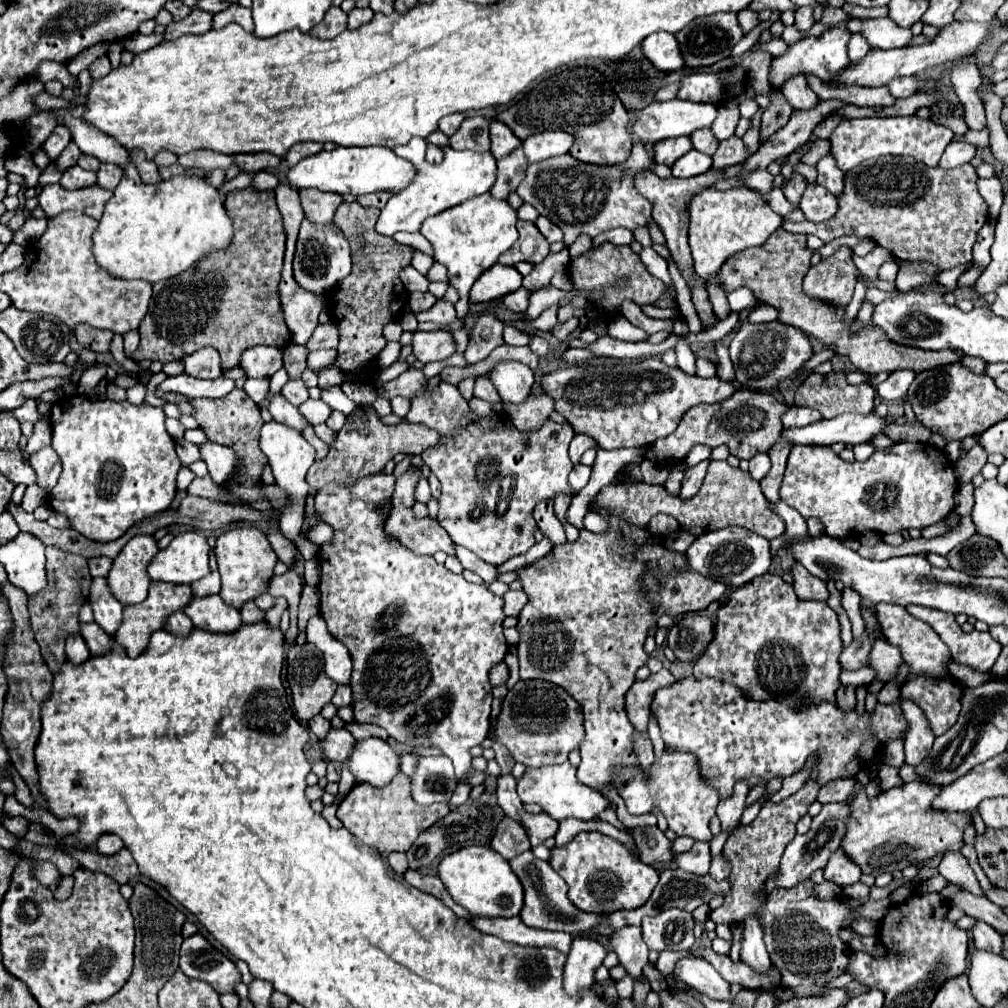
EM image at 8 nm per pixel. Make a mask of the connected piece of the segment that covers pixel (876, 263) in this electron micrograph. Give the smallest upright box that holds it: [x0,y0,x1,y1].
[852,245,892,279]

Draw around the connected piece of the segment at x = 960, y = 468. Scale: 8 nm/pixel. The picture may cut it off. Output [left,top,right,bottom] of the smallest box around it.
[954,446,988,484]

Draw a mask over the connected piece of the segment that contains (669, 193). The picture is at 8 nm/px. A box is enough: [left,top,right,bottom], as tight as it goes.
[636,168,724,292]

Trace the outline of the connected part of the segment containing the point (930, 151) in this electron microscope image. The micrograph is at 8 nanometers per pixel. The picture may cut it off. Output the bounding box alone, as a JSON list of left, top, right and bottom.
[830,116,952,172]

